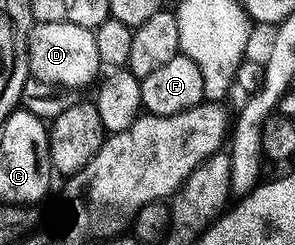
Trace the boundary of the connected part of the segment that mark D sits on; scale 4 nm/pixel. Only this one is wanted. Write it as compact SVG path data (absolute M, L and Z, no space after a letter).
M74 22L33 23L28 34L28 70L31 79L56 84L59 88L79 90L83 84L95 81L101 75L102 65L93 29L74 26Z

